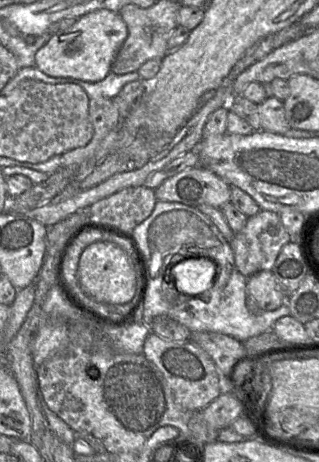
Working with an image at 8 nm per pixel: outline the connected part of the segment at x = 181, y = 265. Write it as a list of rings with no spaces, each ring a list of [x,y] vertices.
[[[194,256],[179,261],[173,268],[166,270],[166,282],[162,284],[162,297],[168,302],[169,293],[178,291],[189,296],[196,296],[209,290],[214,282],[216,269],[208,257]]]

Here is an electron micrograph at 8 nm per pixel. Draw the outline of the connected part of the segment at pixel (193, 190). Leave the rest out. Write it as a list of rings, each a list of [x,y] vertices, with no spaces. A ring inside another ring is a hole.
[[[202,167],[186,168],[155,189],[157,200],[179,202],[191,207],[207,204],[221,209],[231,199],[231,186]]]

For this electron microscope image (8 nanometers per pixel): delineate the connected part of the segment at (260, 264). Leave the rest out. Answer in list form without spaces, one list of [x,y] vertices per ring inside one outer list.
[[[260,210],[257,214],[248,217],[244,228],[234,234],[230,246],[234,253],[237,269],[248,278],[259,271],[271,270],[281,248],[292,240],[291,234],[281,222],[279,213]]]

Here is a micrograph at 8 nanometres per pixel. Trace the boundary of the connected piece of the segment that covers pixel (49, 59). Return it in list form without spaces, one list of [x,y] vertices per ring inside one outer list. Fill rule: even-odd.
[[[95,10],[77,18],[71,27],[52,35],[37,50],[35,67],[51,77],[101,81],[111,72],[112,63],[127,35],[127,25],[119,12]]]

